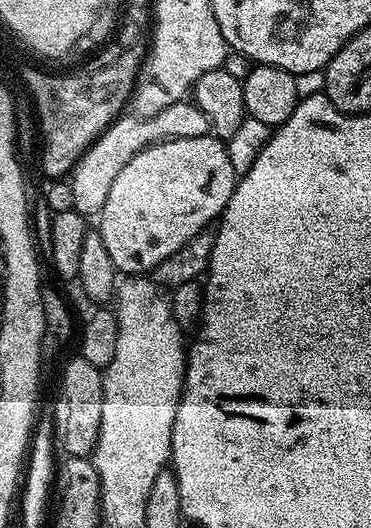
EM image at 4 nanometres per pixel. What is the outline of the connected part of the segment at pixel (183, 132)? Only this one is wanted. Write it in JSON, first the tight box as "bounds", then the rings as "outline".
{"bounds":[70,100,206,216],"outline":[[[185,100],[170,104],[156,116],[137,118],[121,116],[110,123],[97,142],[76,161],[76,166],[70,175],[70,192],[74,192],[72,209],[85,216],[99,215],[100,209],[106,204],[106,196],[110,196],[110,188],[118,177],[118,172],[130,164],[130,160],[145,146],[154,142],[163,142],[170,138],[193,138],[206,133],[206,123],[202,112],[191,101]]]}

